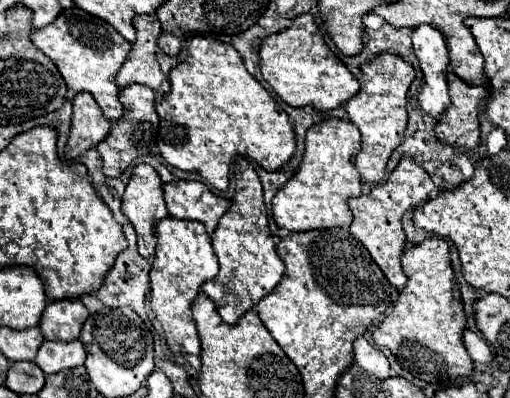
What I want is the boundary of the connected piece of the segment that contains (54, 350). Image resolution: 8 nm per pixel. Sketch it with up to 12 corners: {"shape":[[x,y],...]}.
{"shape":[[78,339],[44,341],[36,365],[58,373],[84,365],[86,351]]}

